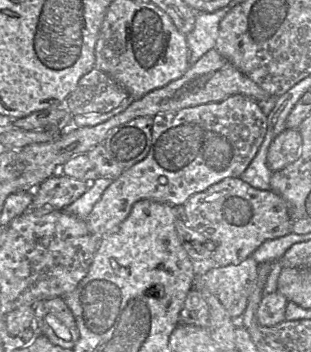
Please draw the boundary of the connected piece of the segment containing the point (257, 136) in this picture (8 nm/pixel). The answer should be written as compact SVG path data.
M241 94L231 95L223 101L215 103L207 103L202 105L197 105L193 107L187 107L173 112L165 112L157 114L153 117L152 125L152 142L150 150L147 156L139 161L138 163L132 165L130 168L125 169L123 173L113 180L109 187L103 192L101 198L96 202L93 209L89 213L86 223L88 229L92 234L98 238L102 238L107 233L115 230L129 215L133 205L143 199L149 199L160 203L166 203L172 205L176 208L182 207L188 199L199 192L205 191L210 186L217 184L227 178L238 178L245 170L248 168L254 157L256 156L264 138L267 130L267 115L265 115L259 107L259 103L252 98Z

